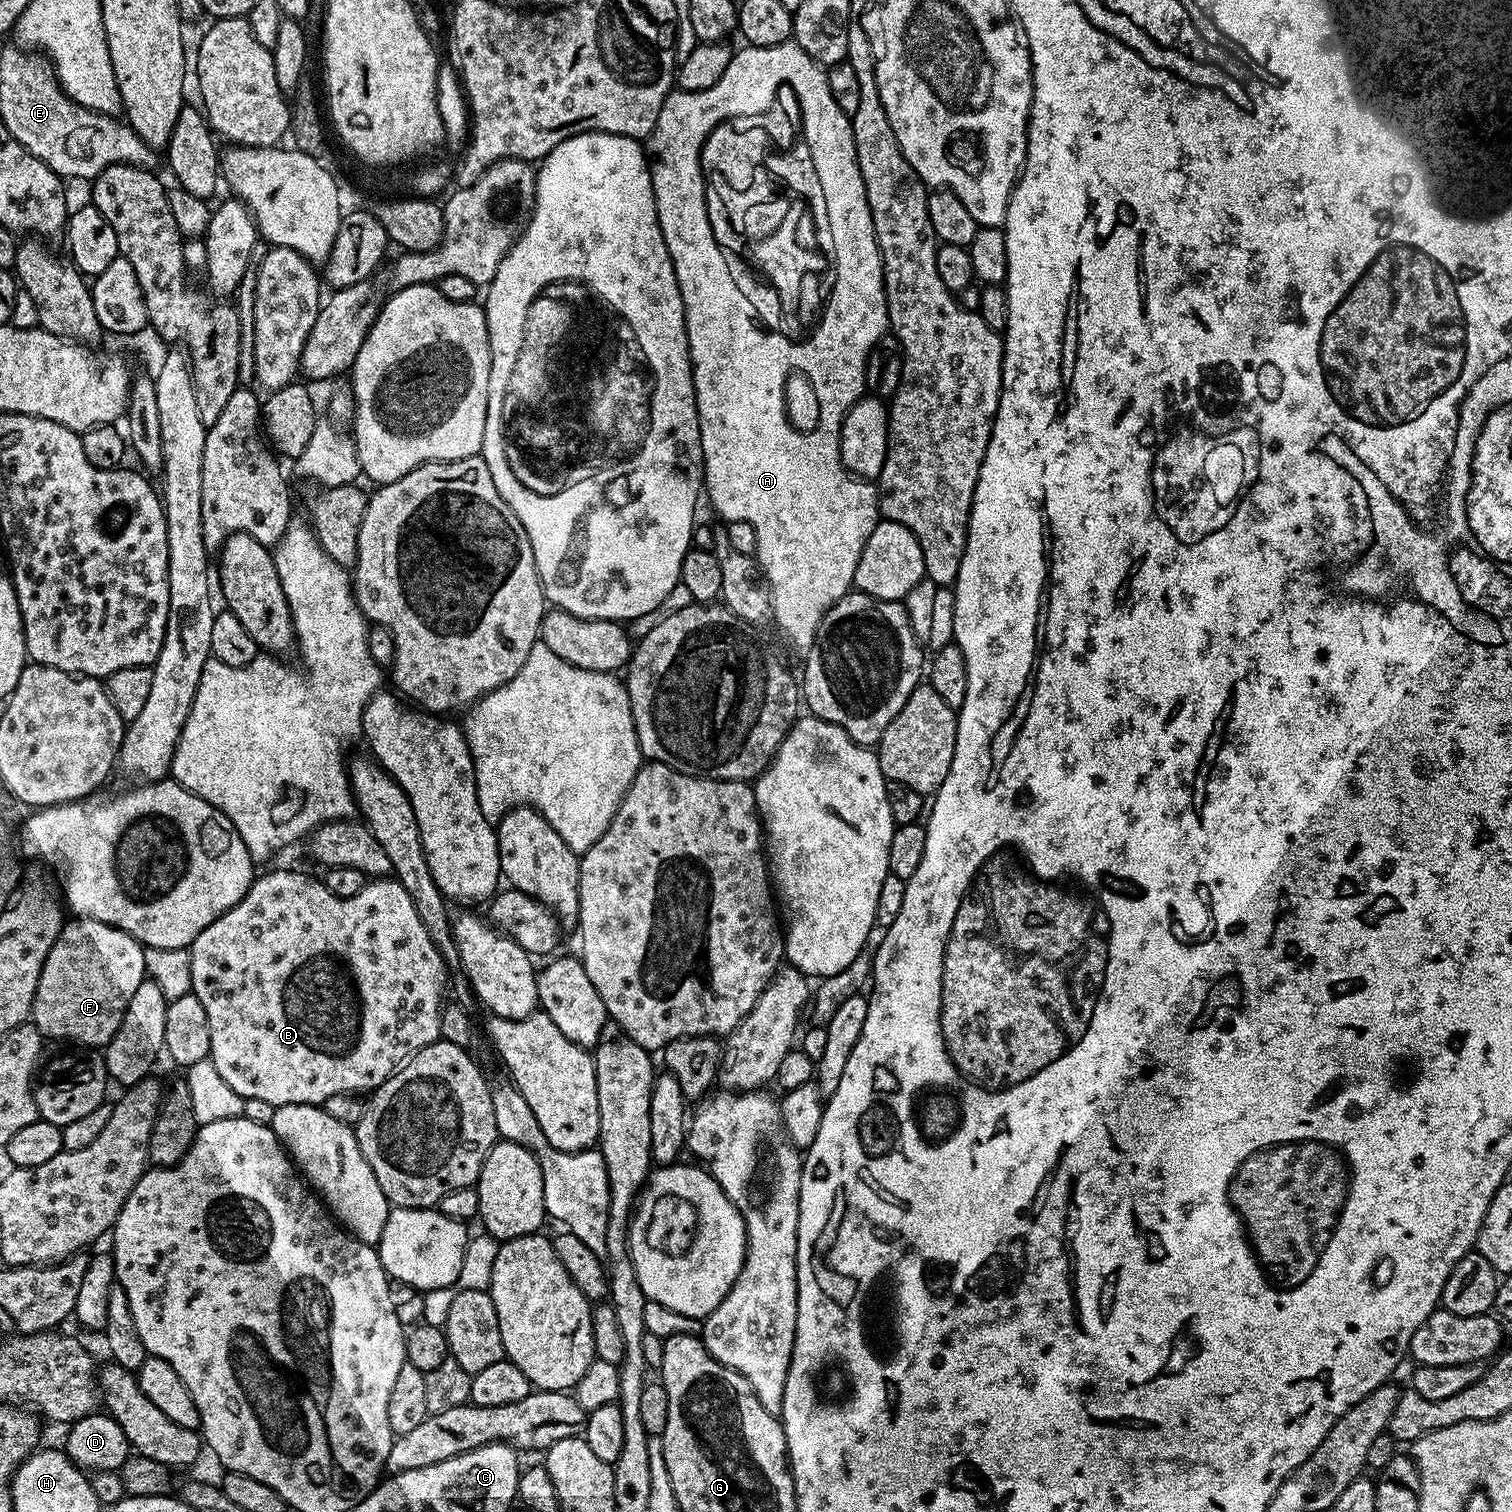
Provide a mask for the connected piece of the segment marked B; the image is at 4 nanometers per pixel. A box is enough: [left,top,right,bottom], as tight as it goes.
[189,872,450,1106]

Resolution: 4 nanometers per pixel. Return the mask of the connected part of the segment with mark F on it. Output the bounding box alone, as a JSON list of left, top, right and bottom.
[31,918,145,1046]

